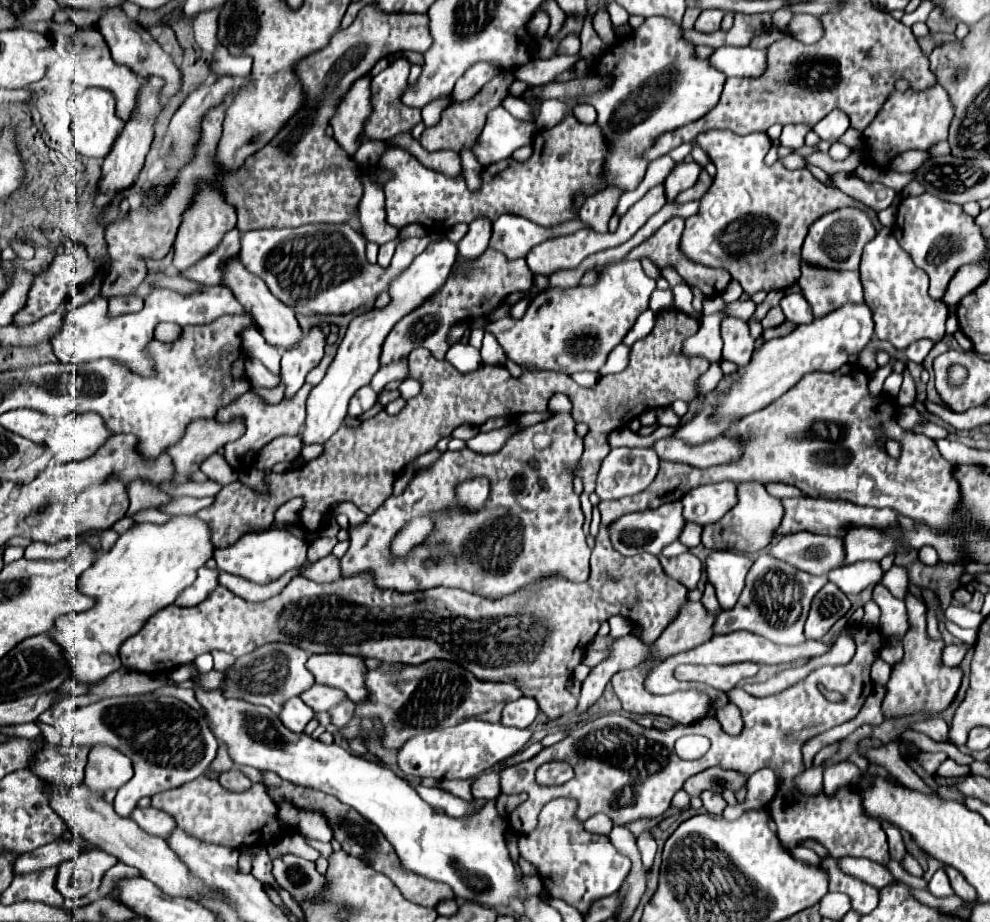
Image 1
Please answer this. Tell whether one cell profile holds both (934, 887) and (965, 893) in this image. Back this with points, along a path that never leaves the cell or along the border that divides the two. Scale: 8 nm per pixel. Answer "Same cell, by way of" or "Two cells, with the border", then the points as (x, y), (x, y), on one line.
Two cells, with the border (945, 868), (946, 875), (950, 880), (952, 889), (954, 889), (955, 894)

